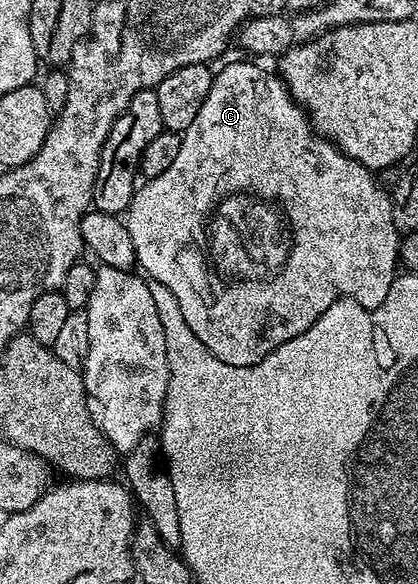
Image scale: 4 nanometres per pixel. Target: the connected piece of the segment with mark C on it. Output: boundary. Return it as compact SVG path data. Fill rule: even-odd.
M247 62L251 63L231 63L214 72L205 105L201 105L193 125L181 132L181 150L173 160L173 165L169 165L169 169L165 169L161 177L146 180L136 190L125 212L129 237L133 237L138 270L148 280L156 284L159 282L164 292L173 295L177 305L181 305L185 325L189 325L189 329L197 333L209 353L225 361L225 365L234 367L251 367L269 353L273 353L273 349L285 345L285 341L293 341L293 337L305 333L305 329L309 329L309 325L313 325L313 321L317 321L317 317L321 317L321 313L325 313L325 309L329 309L329 305L339 299L357 301L357 305L361 305L366 311L377 309L383 304L385 297L389 297L389 289L401 263L401 232L393 225L391 196L386 190L379 188L379 183L375 180L378 178L371 168L361 166L334 143L315 134L306 111L292 99L278 74L270 75L269 72L262 71L255 64L258 62Z

